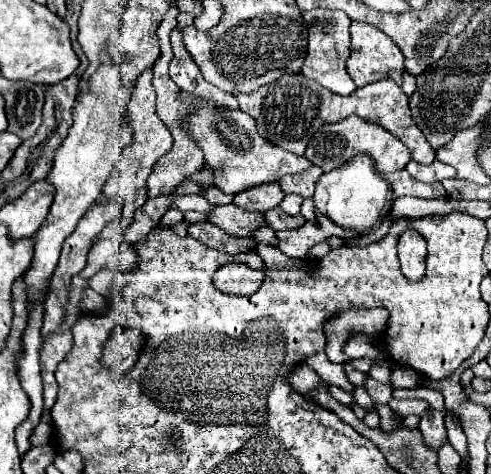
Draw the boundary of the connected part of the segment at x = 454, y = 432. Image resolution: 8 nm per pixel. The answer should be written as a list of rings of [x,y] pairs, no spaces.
[[[450,411],[446,413],[446,431],[448,431],[448,443],[460,453],[460,457],[464,457],[464,453],[468,453],[466,435]]]

